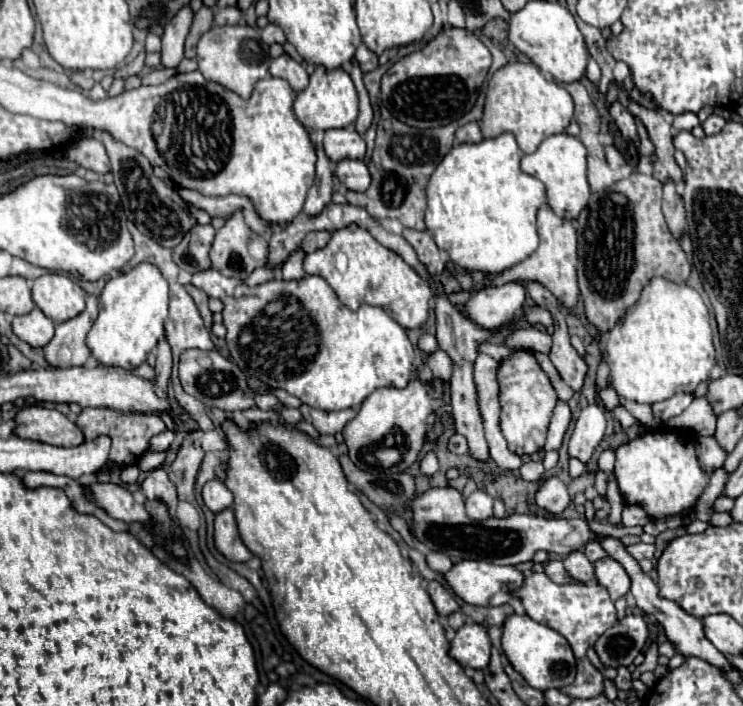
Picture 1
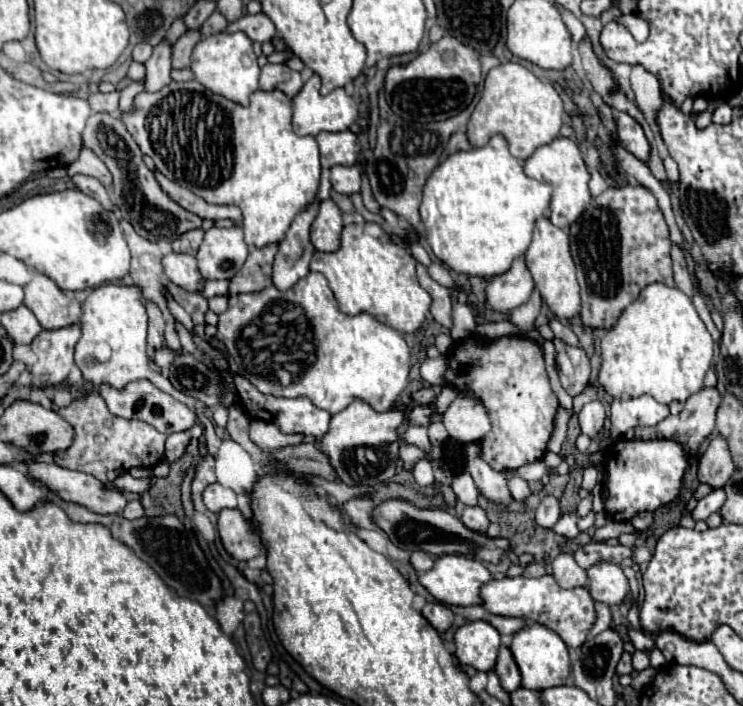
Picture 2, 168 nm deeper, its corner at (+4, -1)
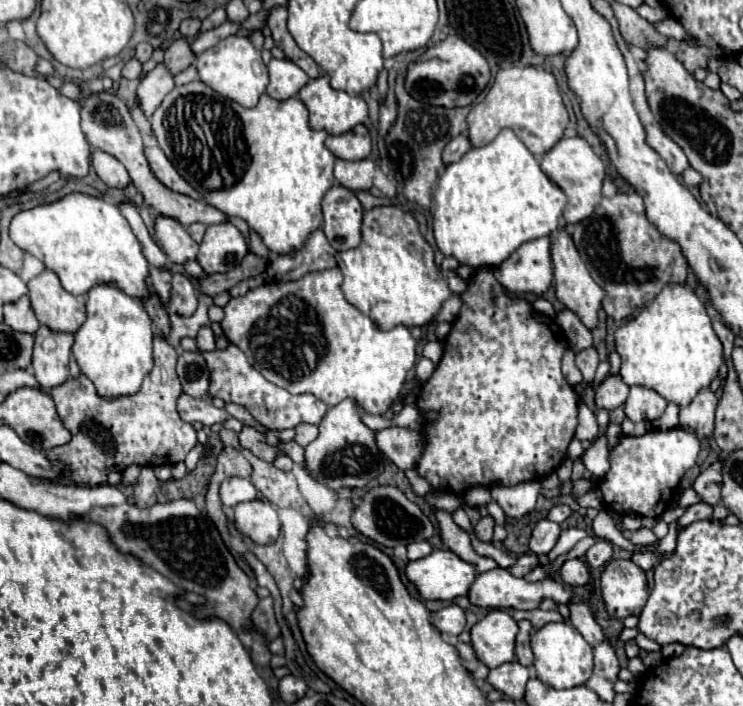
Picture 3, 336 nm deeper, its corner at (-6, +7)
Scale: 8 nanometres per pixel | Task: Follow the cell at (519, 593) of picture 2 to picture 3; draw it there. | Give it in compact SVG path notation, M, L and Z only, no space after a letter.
M496 567L496 569L480 573L476 577L476 583L472 583L472 591L468 591L468 597L478 607L488 607L488 609L508 609L508 607L512 607L512 609L530 611L530 609L538 609L544 599L552 599L558 605L570 605L574 601L574 591L572 591L570 585L566 585L562 581L556 581L550 575L544 575L536 583L528 583L522 577L514 577L508 569Z

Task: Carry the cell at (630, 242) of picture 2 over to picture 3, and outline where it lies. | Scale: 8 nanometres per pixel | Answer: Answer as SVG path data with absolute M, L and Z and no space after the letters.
M636 191L602 197L594 213L574 225L572 239L592 279L606 291L602 309L616 321L632 317L636 309L648 305L664 285L686 283L688 279L688 263L680 245L664 237L648 221L644 201Z

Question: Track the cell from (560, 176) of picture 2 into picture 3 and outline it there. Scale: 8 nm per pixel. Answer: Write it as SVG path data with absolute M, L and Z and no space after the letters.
M562 137L544 157L540 163L542 171L566 193L568 205L564 207L564 219L566 223L578 223L580 219L586 219L592 215L596 203L602 199L602 181L604 181L604 163L602 159L592 151L586 139L582 137Z

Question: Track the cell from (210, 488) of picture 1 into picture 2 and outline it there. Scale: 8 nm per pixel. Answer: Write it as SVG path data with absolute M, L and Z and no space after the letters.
M212 483L204 489L204 503L212 513L220 513L226 507L236 507L236 495L232 489L220 483Z

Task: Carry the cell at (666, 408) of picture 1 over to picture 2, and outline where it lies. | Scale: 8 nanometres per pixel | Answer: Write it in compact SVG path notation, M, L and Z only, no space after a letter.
M640 395L636 399L628 399L628 401L616 399L612 403L610 439L614 441L618 437L624 437L626 431L634 429L634 427L652 427L668 415L670 415L668 405L656 403L650 395Z

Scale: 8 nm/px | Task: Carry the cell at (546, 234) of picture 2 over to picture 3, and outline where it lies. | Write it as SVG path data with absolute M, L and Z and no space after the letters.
M560 229L556 235L552 235L550 243L550 257L552 257L552 267L554 267L554 289L556 289L556 299L566 305L566 309L574 311L580 321L592 329L598 323L598 309L600 301L604 299L604 289L588 275L588 269L584 261L580 259L580 253L572 241L572 235L568 229Z

